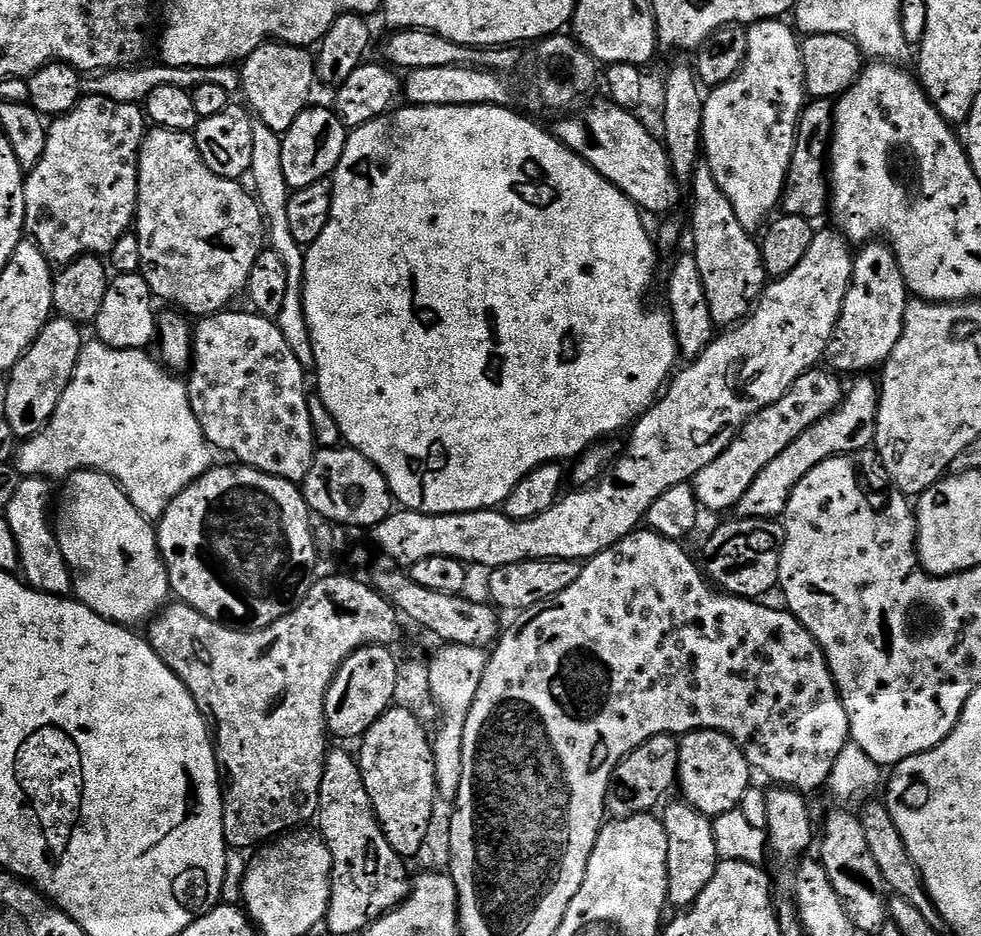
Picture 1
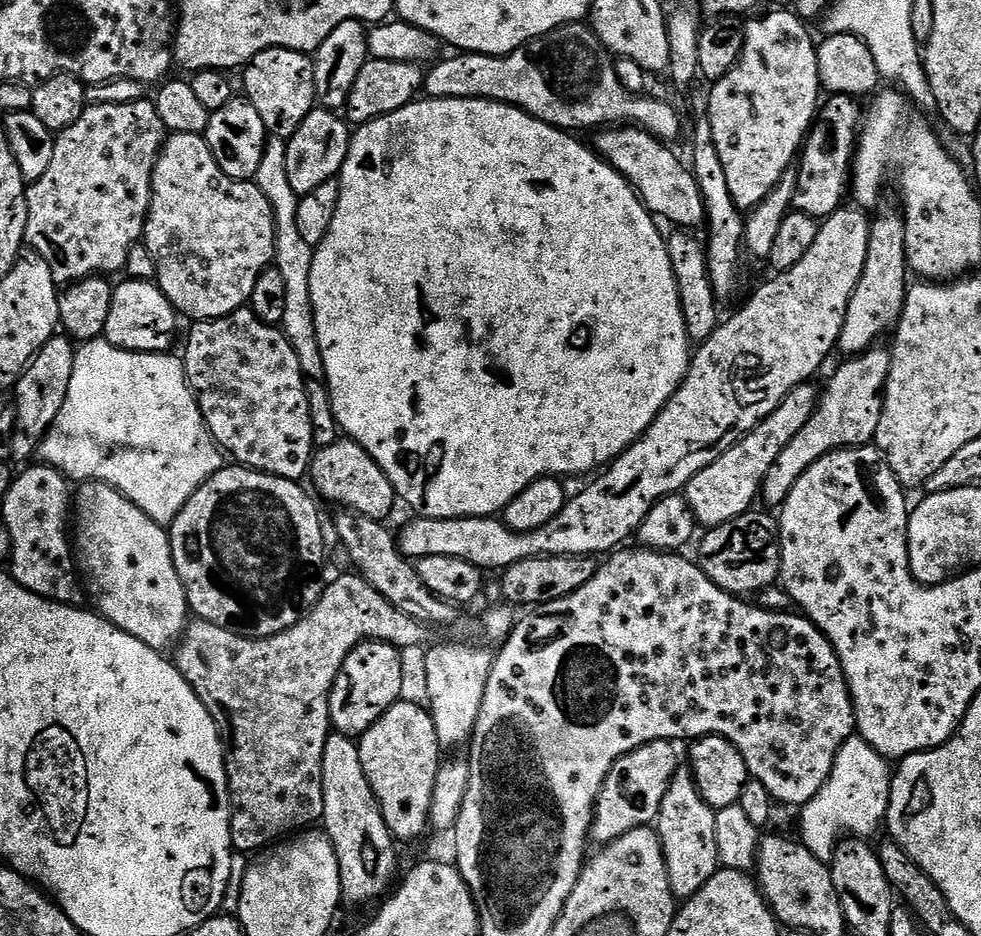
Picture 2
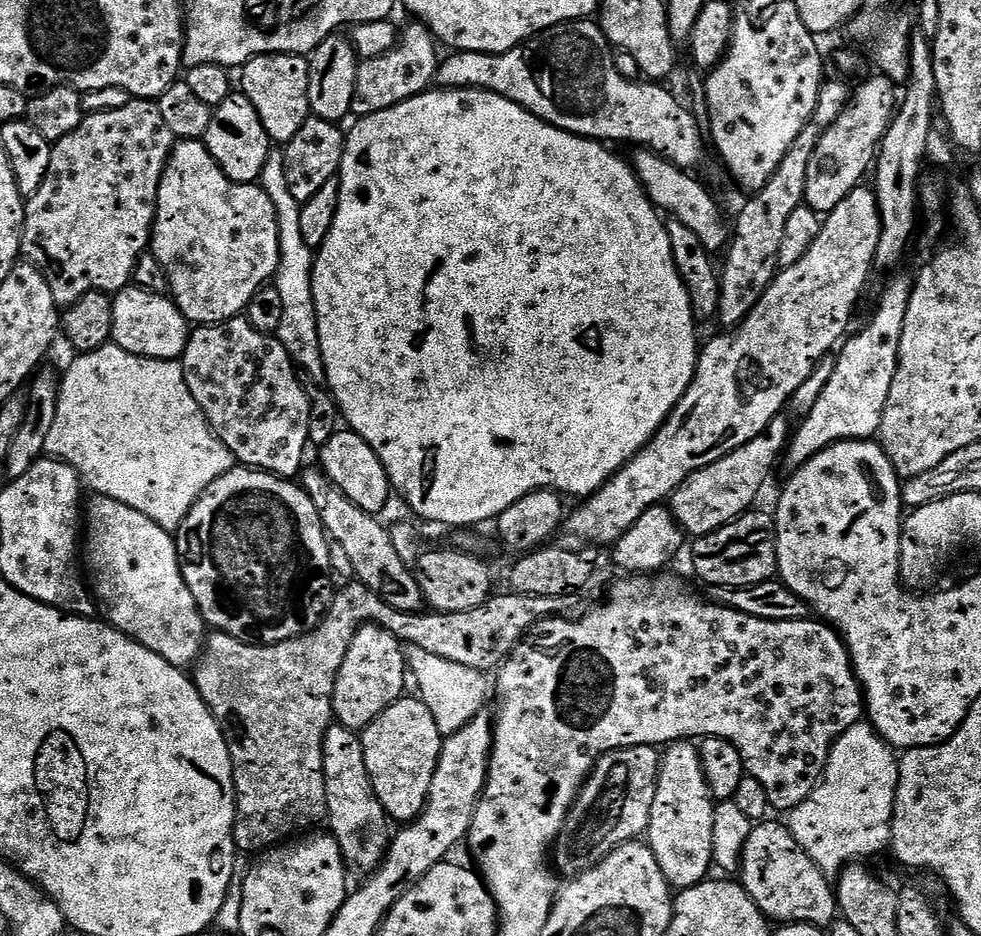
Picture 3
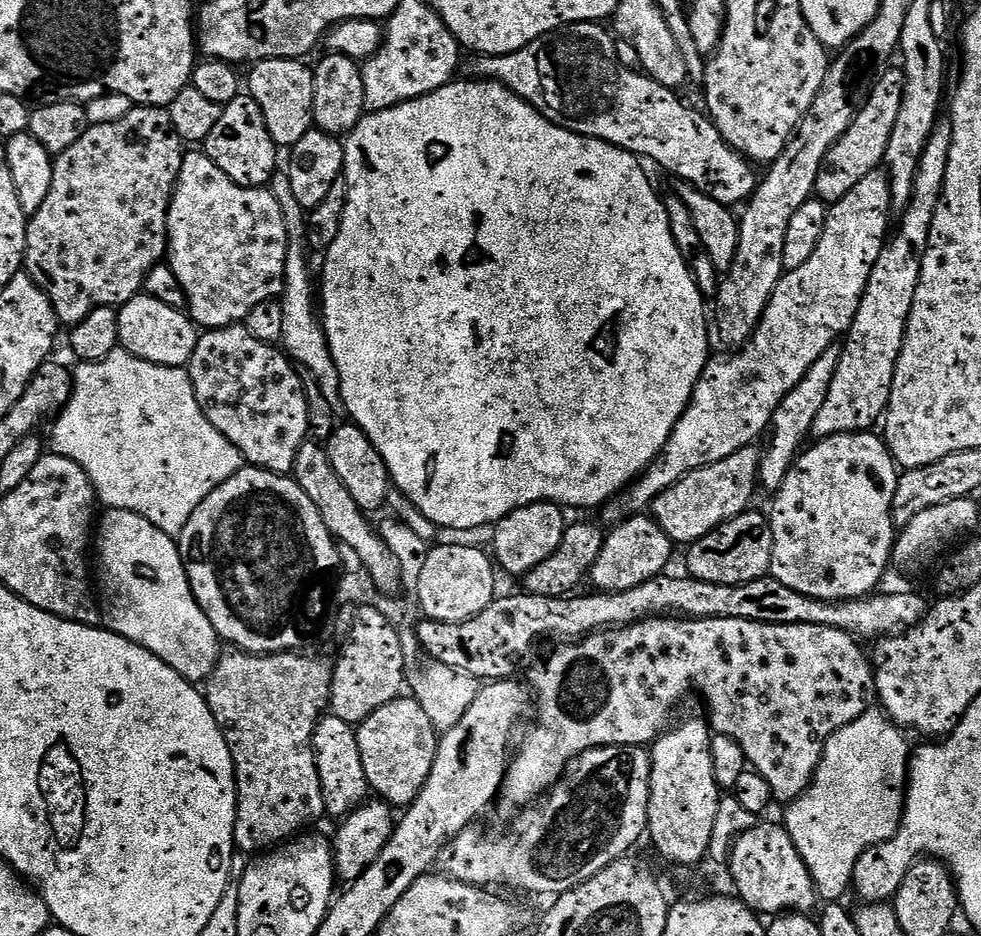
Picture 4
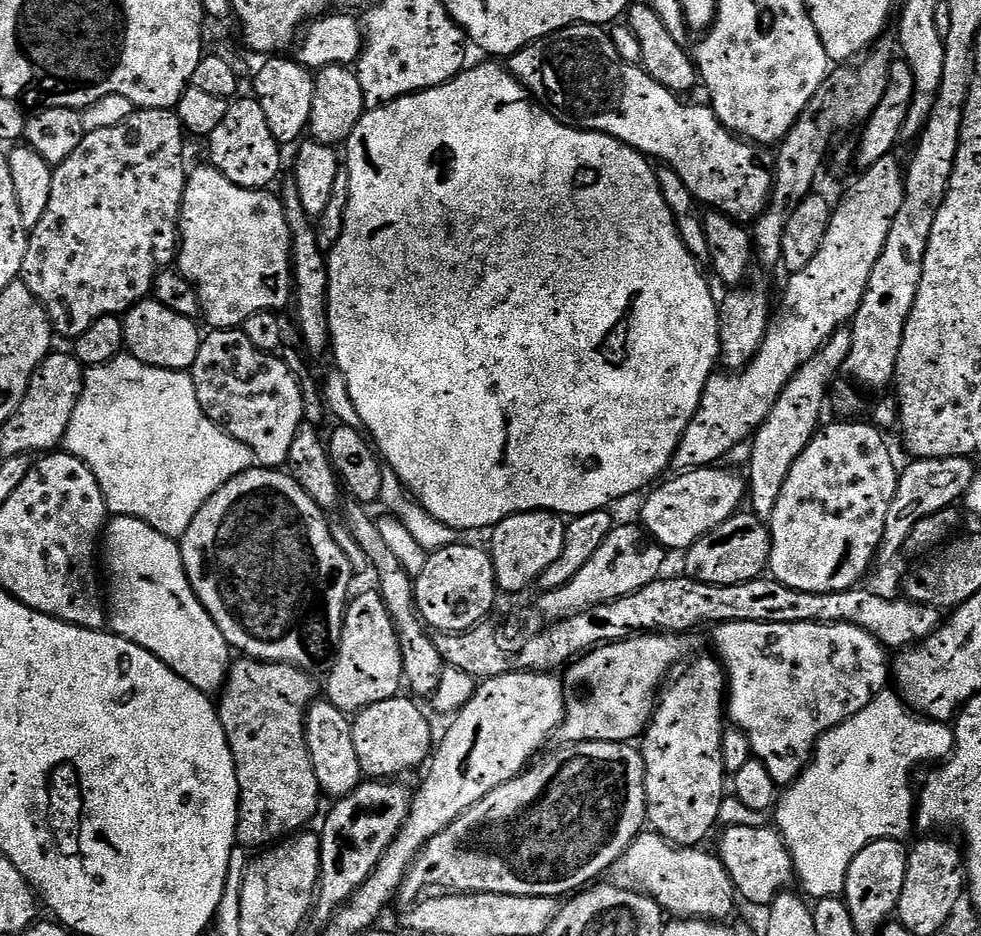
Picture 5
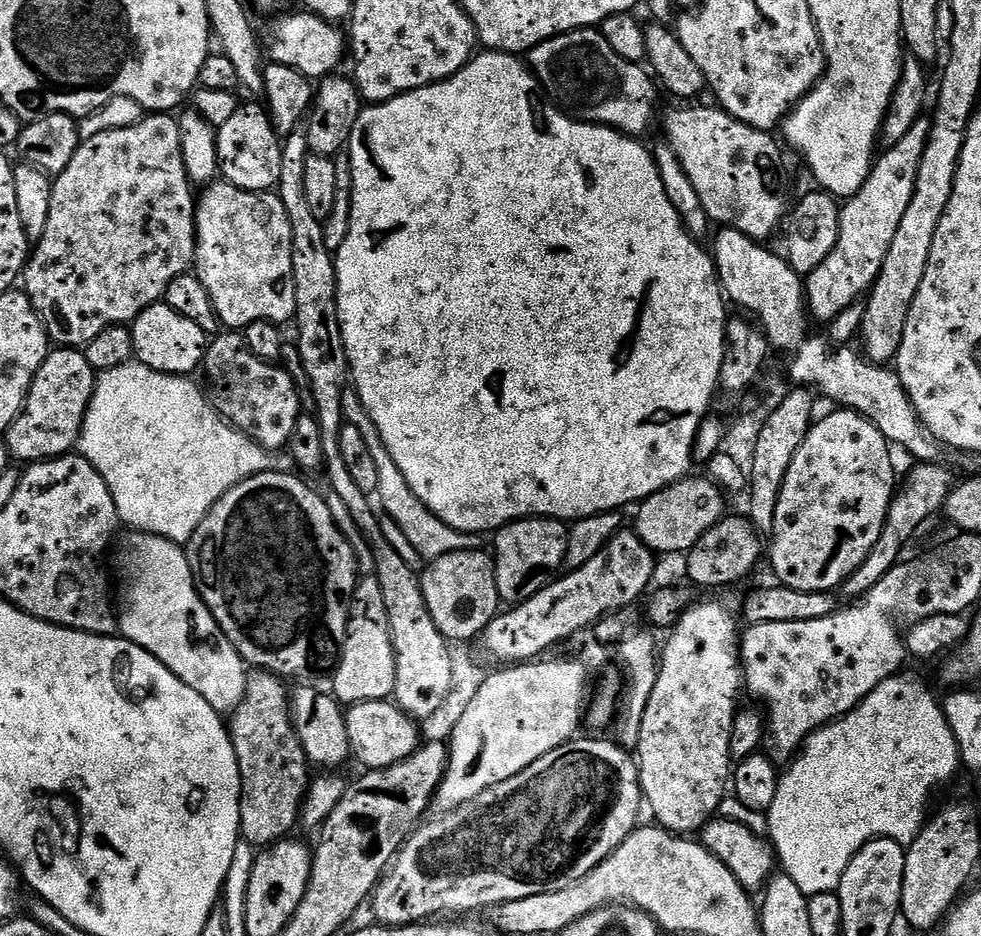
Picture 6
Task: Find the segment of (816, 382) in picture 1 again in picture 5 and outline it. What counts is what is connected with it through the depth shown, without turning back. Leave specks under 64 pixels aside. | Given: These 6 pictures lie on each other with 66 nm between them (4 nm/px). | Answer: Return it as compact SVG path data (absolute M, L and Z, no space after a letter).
M709 466L681 471L676 474L680 476L674 477L673 480L665 479L663 483L653 487L647 493L647 496L649 495L648 501L645 502L639 519L642 521L643 527L647 528L648 533L651 534L652 539L659 542L664 549L681 548L681 550L687 550L693 548L702 537L708 536L715 528L722 526L722 522L726 522L731 516L737 515L741 511L742 505L740 503L743 500L745 503L746 500L745 477L743 480L738 473L727 472L726 469L720 467L724 466Z

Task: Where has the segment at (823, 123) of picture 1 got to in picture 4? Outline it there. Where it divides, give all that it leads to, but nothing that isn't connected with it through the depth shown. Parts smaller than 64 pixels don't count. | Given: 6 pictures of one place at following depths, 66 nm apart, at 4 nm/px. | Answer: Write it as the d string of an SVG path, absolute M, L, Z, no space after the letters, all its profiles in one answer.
M889 67L876 77L850 130L846 130L846 134L834 142L822 162L822 170L818 170L815 195L825 205L831 206L846 198L846 194L850 194L850 190L854 190L862 178L866 178L866 174L877 171L883 165L886 146L890 146L890 136L894 134L894 124L898 122L903 98L904 74L899 67Z

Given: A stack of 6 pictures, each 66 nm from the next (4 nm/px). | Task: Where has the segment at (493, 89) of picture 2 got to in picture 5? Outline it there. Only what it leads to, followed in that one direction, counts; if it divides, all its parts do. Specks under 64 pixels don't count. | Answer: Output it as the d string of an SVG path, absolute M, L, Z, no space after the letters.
M572 24L569 28L555 32L553 36L536 40L526 45L522 51L507 57L506 68L521 88L551 112L552 119L584 134L609 136L618 144L630 146L632 151L653 161L660 160L656 162L663 162L667 167L673 168L701 205L722 212L737 222L755 222L768 207L774 183L773 157L764 153L767 151L758 151L757 145L745 142L729 132L724 123L712 113L711 107L703 103L683 104L680 101L683 99L677 93L654 82L654 78L641 65L622 62L618 50L614 50L611 35L601 25Z

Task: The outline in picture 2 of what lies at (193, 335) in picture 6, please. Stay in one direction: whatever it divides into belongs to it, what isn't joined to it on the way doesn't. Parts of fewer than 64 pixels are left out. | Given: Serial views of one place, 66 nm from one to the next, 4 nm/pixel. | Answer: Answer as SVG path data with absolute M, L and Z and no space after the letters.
M124 278L112 289L110 314L106 318L103 339L127 352L163 352L176 340L178 313L162 290L151 280Z

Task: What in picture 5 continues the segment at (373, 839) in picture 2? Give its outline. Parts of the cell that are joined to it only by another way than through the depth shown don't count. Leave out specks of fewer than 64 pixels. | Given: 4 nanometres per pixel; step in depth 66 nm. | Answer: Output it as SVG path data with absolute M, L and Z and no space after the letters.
M317 699L308 710L305 732L321 793L325 797L343 798L349 796L355 788L359 788L364 772L358 762L358 750L354 750L354 734L349 713L338 710L333 704L329 704L327 699Z

